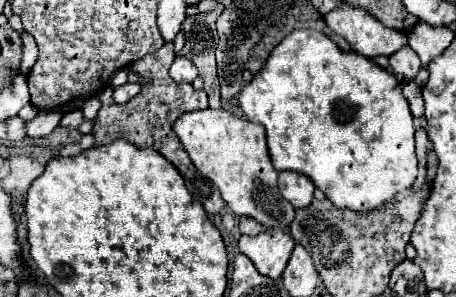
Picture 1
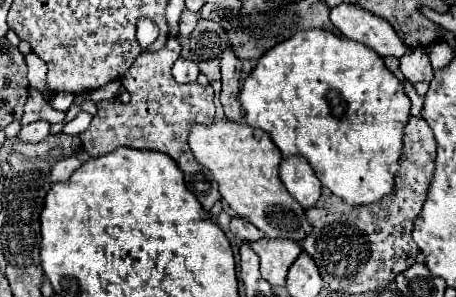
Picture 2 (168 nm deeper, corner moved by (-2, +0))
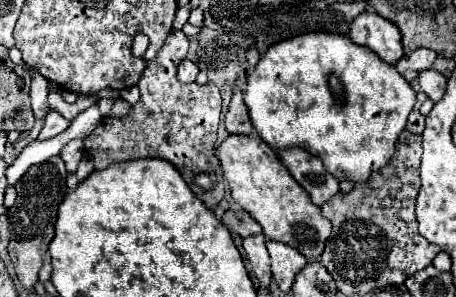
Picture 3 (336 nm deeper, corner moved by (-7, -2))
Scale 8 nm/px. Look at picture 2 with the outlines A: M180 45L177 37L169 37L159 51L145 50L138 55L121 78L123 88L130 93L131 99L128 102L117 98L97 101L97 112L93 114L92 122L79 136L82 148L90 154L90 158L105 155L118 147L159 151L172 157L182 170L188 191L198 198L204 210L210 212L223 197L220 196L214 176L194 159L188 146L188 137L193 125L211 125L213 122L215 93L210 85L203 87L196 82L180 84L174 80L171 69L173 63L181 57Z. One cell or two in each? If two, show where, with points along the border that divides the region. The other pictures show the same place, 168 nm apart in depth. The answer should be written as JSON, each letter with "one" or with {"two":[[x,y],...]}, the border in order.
{"A":"one"}

